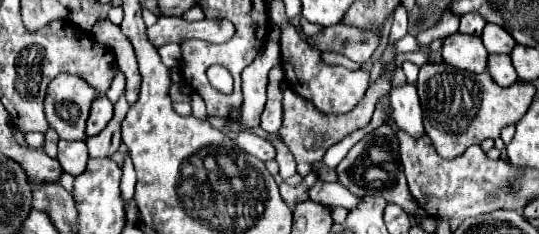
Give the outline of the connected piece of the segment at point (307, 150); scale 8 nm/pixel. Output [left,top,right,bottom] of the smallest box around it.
[279,73,389,177]

